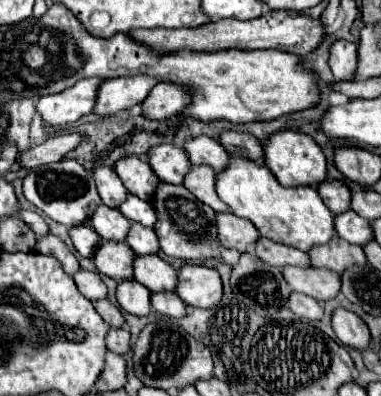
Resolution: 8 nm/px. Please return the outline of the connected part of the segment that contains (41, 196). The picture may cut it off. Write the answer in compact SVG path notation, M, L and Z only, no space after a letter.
M61 159L57 163L41 165L33 171L29 171L23 179L23 195L29 203L33 203L37 209L41 209L47 217L51 217L53 221L63 223L67 227L85 223L93 215L97 205L101 205L101 199L97 195L91 173L73 159Z

